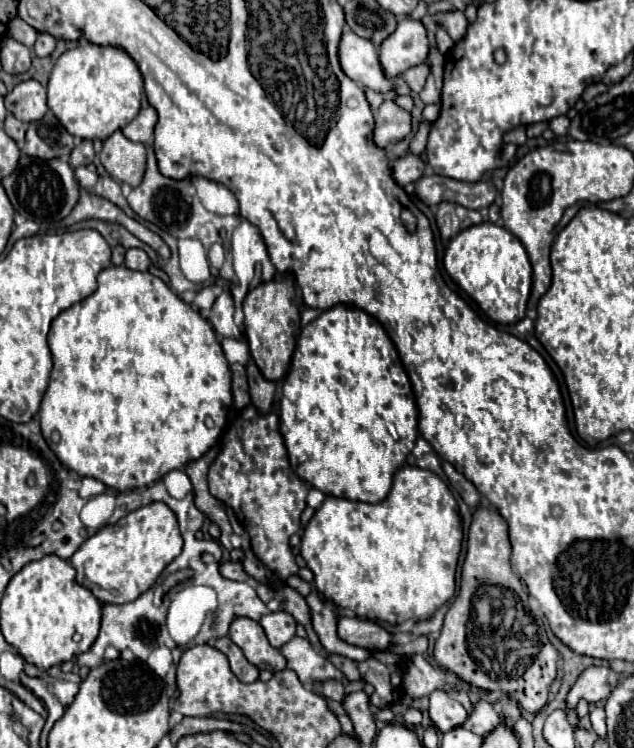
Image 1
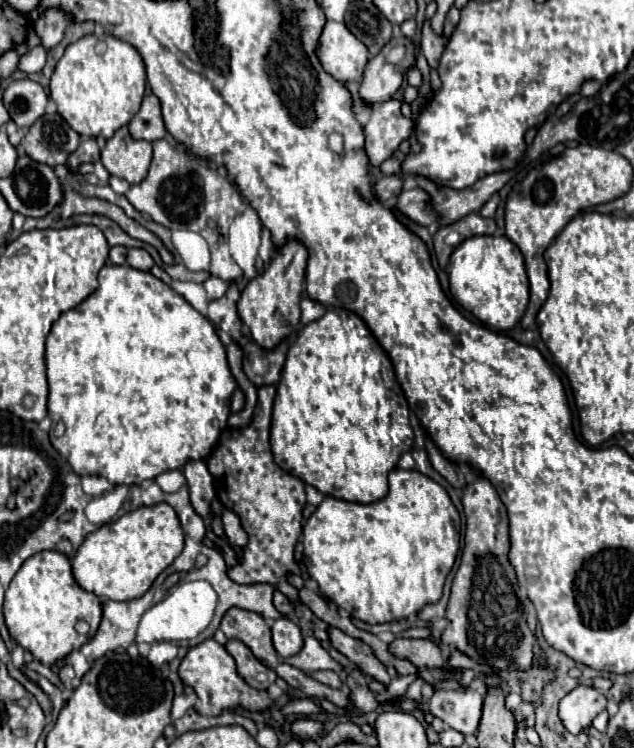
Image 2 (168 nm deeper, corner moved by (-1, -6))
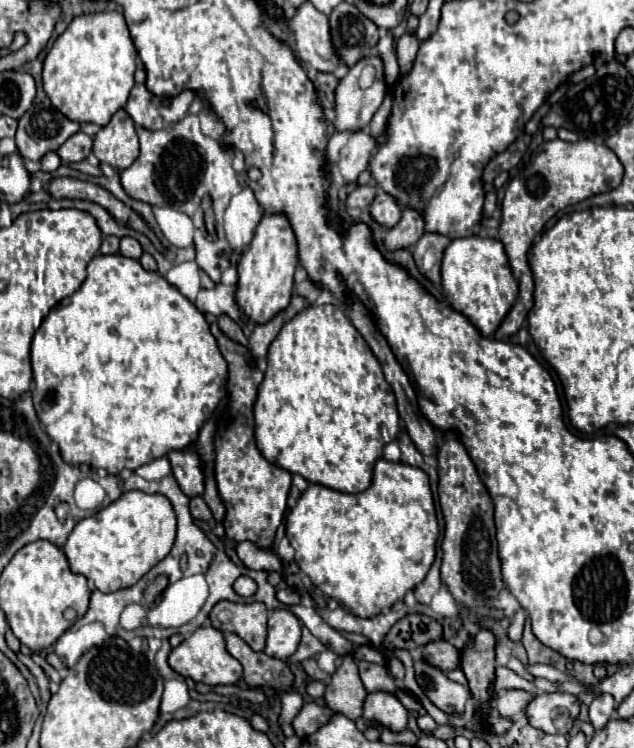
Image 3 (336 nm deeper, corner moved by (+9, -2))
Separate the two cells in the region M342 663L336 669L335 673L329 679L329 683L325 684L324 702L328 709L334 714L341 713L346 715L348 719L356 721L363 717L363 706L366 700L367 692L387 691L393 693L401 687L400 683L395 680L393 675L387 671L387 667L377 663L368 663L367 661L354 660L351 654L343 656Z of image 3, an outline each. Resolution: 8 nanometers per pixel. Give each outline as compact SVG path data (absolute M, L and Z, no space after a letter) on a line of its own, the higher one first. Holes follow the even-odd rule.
M351 654L343 656L342 663L325 684L324 702L334 714L341 713L356 721L363 717L366 689L360 679L357 660Z
M360 661L357 664L366 692L387 691L394 694L401 687L400 683L387 671L387 667L367 661Z

